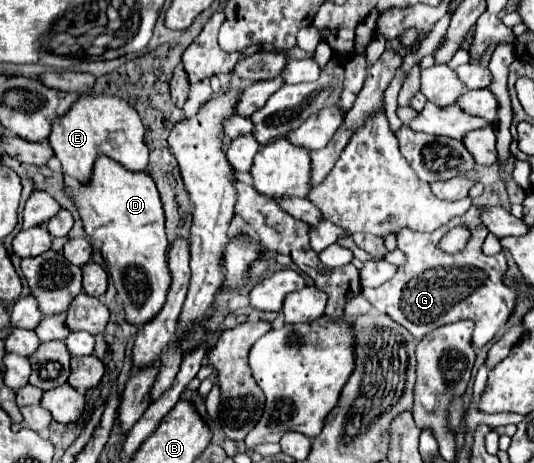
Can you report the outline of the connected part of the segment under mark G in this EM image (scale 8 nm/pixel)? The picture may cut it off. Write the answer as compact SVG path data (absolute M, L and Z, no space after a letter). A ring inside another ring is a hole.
M470 206L470 210L462 218L454 218L430 234L412 230L402 230L402 234L396 234L398 248L408 258L406 264L398 268L398 274L390 282L384 282L378 288L364 288L362 296L378 312L386 312L394 322L402 324L416 340L442 324L468 318L476 324L472 338L474 348L482 348L484 344L492 342L492 338L502 330L502 326L508 322L516 308L518 288L504 282L504 276L508 272L508 262L504 254L482 254L482 242L488 234L488 228L482 224L480 214L482 206ZM460 222L468 224L472 230L472 238L466 250L454 256L442 254L436 248L438 240L444 236L446 230Z

